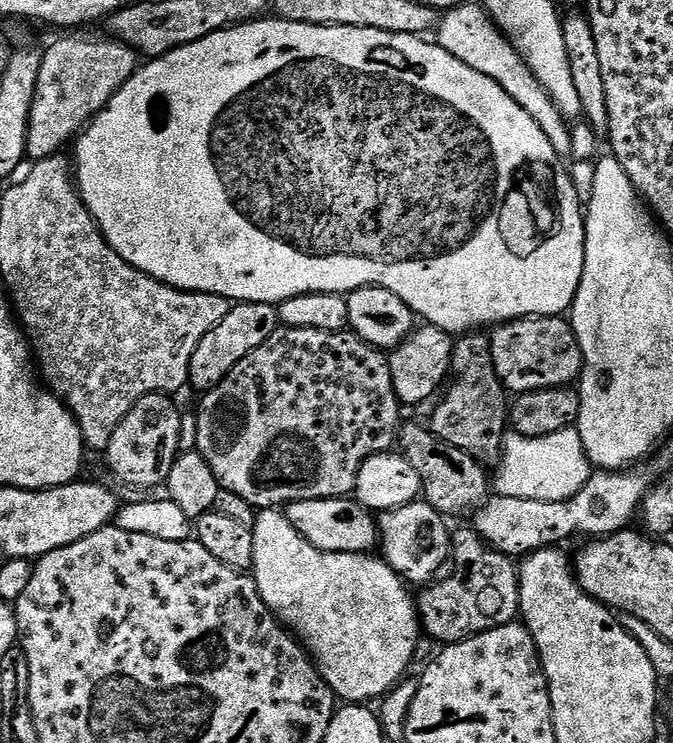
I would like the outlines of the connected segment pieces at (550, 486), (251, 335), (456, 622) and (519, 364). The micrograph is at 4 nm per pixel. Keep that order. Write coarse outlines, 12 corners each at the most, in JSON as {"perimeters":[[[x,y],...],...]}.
{"perimeters":[[[575,427],[503,445],[510,496],[569,500],[594,471]],[[266,300],[233,303],[198,344],[191,387],[215,388],[279,327]],[[456,528],[461,568],[421,596],[425,633],[467,640],[520,616],[513,557]],[[571,319],[499,325],[493,360],[513,393],[566,386],[584,351]]]}

